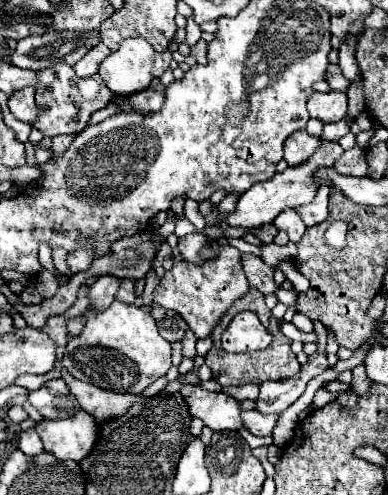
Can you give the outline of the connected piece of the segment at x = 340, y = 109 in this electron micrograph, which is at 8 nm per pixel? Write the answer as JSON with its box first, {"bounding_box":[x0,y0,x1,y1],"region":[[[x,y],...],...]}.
{"bounding_box":[307,91,347,123],"region":[[[343,91],[313,93],[307,101],[307,111],[311,117],[321,119],[323,123],[339,121],[347,113],[347,93]]]}

